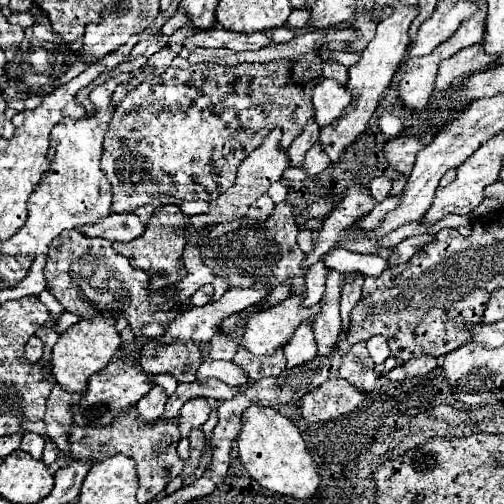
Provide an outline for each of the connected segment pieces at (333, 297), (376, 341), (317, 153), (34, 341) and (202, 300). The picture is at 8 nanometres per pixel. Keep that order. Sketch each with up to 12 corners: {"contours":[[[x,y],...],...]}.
{"contours":[[[330,271],[314,321],[320,357],[332,357],[342,331],[342,275]],[[382,335],[368,339],[368,351],[376,365],[390,357]],[[320,143],[306,153],[302,169],[314,177],[330,165],[330,157]],[[34,335],[26,345],[26,359],[40,361],[42,341]],[[204,285],[190,297],[192,305],[208,305],[214,295],[212,285]]]}

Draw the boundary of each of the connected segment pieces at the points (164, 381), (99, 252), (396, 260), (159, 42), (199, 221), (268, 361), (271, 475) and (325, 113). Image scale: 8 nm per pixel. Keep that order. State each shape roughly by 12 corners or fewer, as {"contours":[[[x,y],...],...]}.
{"contours":[[[168,374],[153,375],[154,385],[176,391],[178,381]],[[52,241],[44,277],[68,313],[162,337],[188,301],[150,291],[110,241]],[[432,235],[404,239],[388,257],[388,269],[406,263]],[[162,33],[141,41],[126,61],[144,55],[149,58],[165,45]],[[280,129],[246,161],[236,183],[206,213],[188,217],[190,229],[244,217],[288,169],[278,151]],[[240,347],[232,363],[256,381],[278,377],[286,369],[282,349],[252,355]],[[250,405],[236,441],[260,487],[310,499],[320,487],[296,425]],[[324,79],[314,89],[314,119],[330,125],[350,105],[346,85]]]}

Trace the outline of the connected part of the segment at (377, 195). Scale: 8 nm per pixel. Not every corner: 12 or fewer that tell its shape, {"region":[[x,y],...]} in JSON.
{"region":[[388,177],[370,181],[368,191],[376,203],[388,197],[392,181]]}

